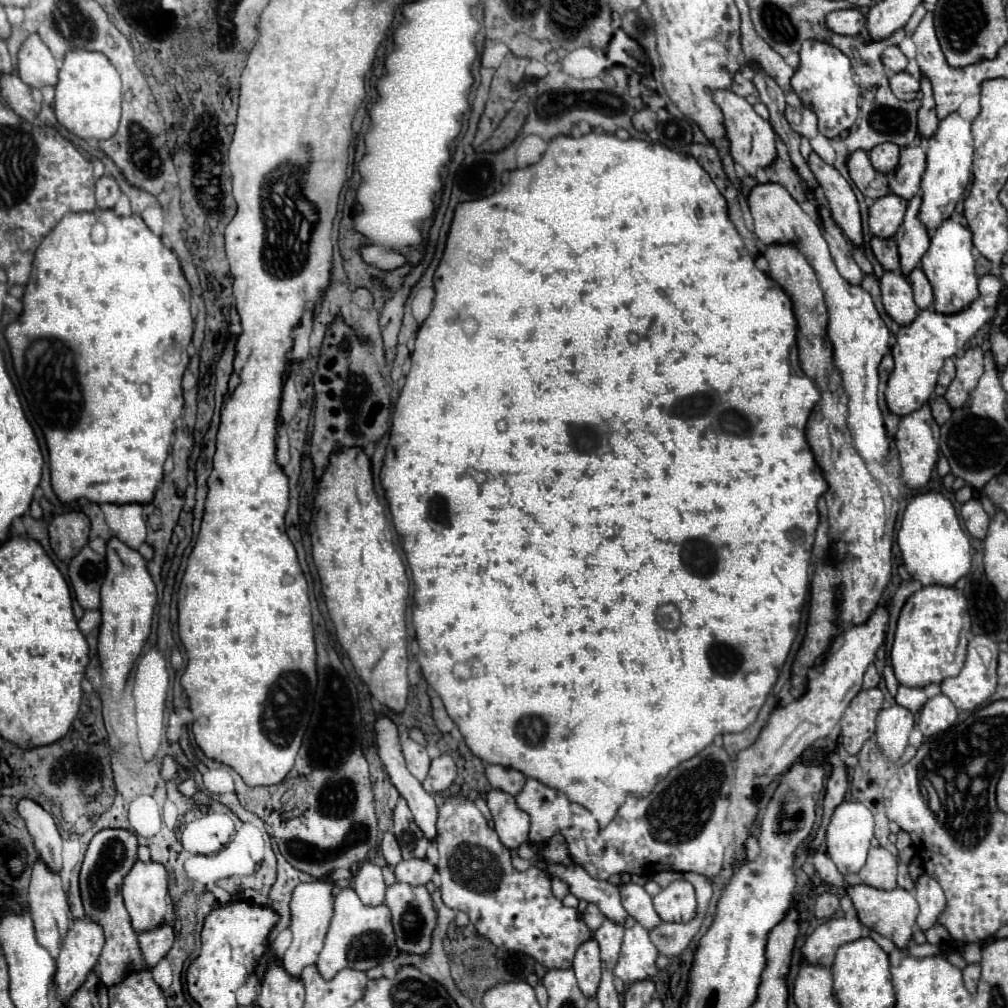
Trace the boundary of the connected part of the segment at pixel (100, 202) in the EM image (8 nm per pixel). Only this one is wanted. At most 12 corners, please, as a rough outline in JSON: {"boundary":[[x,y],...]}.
{"boundary":[[101,176],[95,186],[97,206],[113,208],[121,188],[113,176]]}

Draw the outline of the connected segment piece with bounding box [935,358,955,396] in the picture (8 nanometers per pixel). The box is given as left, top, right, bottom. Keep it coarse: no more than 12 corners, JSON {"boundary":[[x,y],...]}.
{"boundary":[[953,360],[943,364],[935,394],[943,396],[949,382],[955,378]]}

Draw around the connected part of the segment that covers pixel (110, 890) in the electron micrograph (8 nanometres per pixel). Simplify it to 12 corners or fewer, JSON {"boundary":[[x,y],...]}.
{"boundary":[[107,828],[81,868],[85,914],[105,930],[105,986],[143,966],[121,896],[137,836]]}

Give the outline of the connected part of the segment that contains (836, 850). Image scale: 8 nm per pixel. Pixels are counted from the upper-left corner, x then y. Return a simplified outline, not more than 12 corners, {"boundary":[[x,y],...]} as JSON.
{"boundary":[[843,802],[825,850],[841,874],[859,872],[875,828],[861,802]]}

